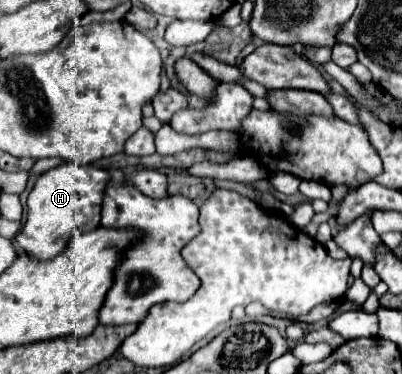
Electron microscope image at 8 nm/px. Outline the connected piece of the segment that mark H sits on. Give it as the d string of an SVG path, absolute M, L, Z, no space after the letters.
M62 163L42 173L28 195L28 217L22 233L16 235L16 243L24 255L34 261L46 261L66 249L66 243L74 235L94 231L100 225L100 207L104 185L110 175L90 165L80 167L74 163Z

